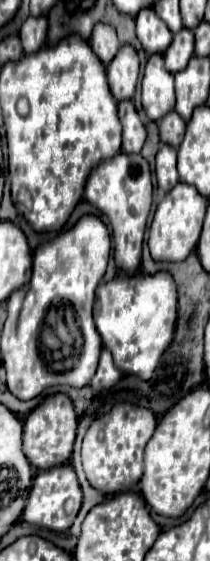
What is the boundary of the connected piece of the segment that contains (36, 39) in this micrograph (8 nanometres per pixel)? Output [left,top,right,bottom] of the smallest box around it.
[20,16,48,56]

